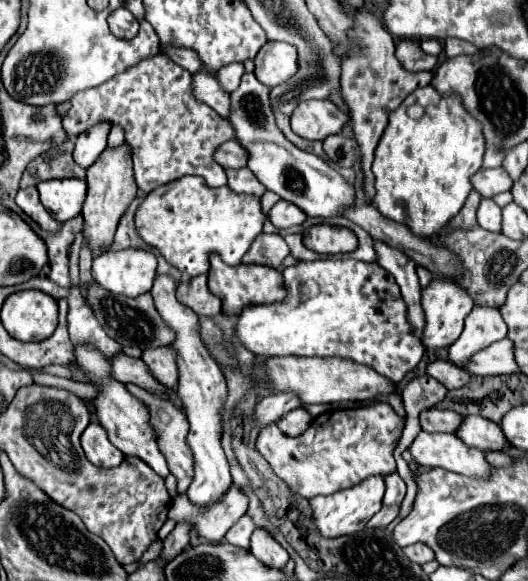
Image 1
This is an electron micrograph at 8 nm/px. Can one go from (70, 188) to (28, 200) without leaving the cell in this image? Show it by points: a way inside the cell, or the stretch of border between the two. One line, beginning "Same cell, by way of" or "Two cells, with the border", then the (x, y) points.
Two cells, with the border (37, 186), (42, 205), (61, 224)

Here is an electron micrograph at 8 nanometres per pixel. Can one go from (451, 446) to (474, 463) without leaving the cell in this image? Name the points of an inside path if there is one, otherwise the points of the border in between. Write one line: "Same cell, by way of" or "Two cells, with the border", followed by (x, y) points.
Same cell, by way of (458, 463)

